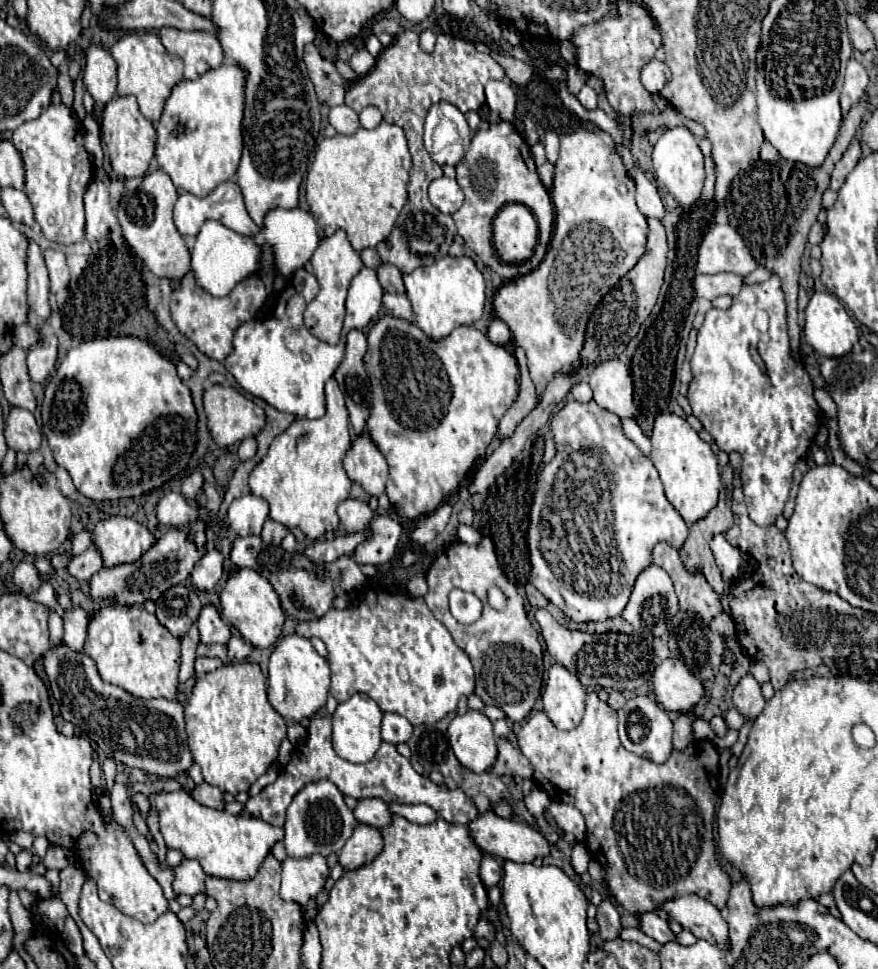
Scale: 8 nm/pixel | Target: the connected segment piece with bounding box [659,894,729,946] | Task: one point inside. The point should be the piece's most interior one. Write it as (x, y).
(694, 913)

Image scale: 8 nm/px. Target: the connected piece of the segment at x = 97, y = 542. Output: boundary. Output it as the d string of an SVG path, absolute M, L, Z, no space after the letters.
M113 516L97 522L91 534L93 546L101 554L105 568L139 560L155 542L145 526L125 516Z

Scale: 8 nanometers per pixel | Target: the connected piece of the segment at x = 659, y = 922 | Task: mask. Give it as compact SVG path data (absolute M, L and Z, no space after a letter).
M655 910L651 912L645 912L645 914L639 914L639 930L651 938L655 938L659 944L665 944L669 940L675 940L673 932L669 930L669 924L667 920L663 920Z

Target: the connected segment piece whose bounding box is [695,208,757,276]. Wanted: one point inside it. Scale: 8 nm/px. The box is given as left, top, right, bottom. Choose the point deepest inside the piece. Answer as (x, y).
(722, 250)

